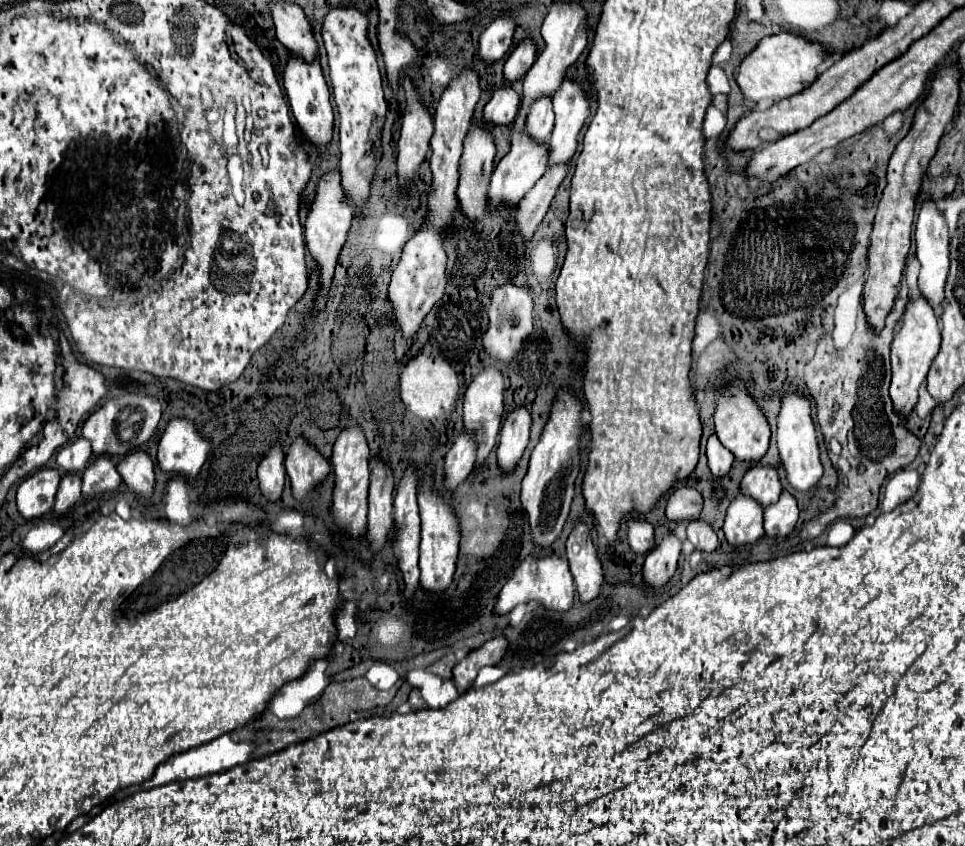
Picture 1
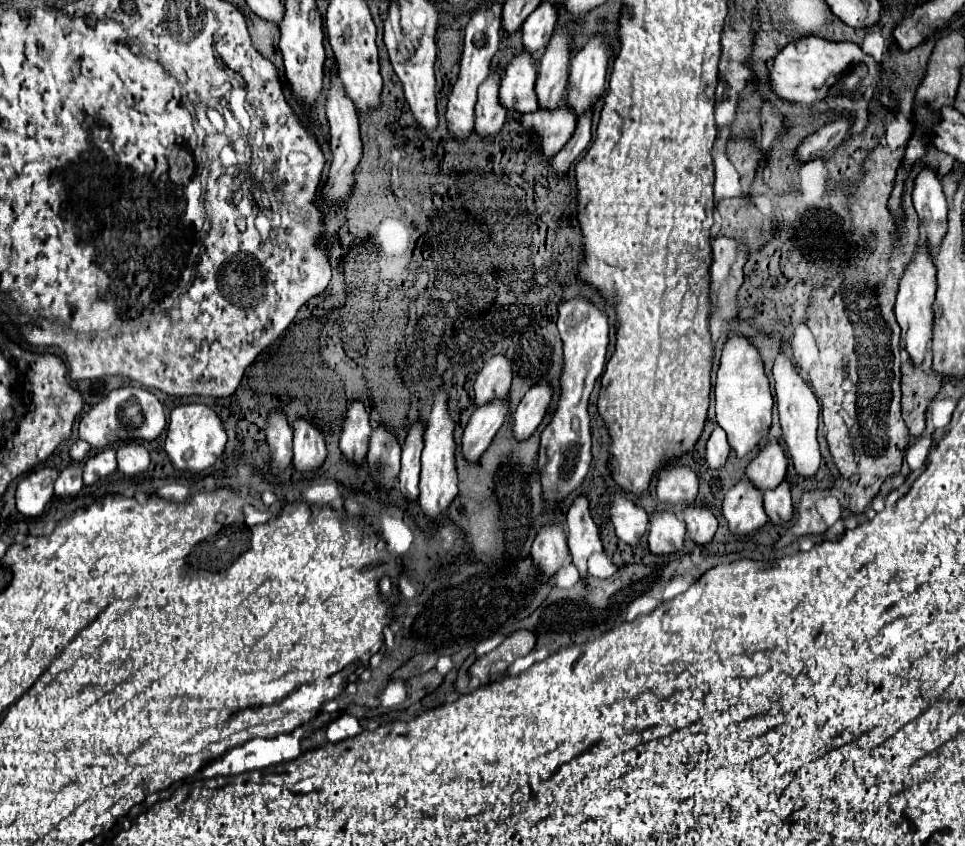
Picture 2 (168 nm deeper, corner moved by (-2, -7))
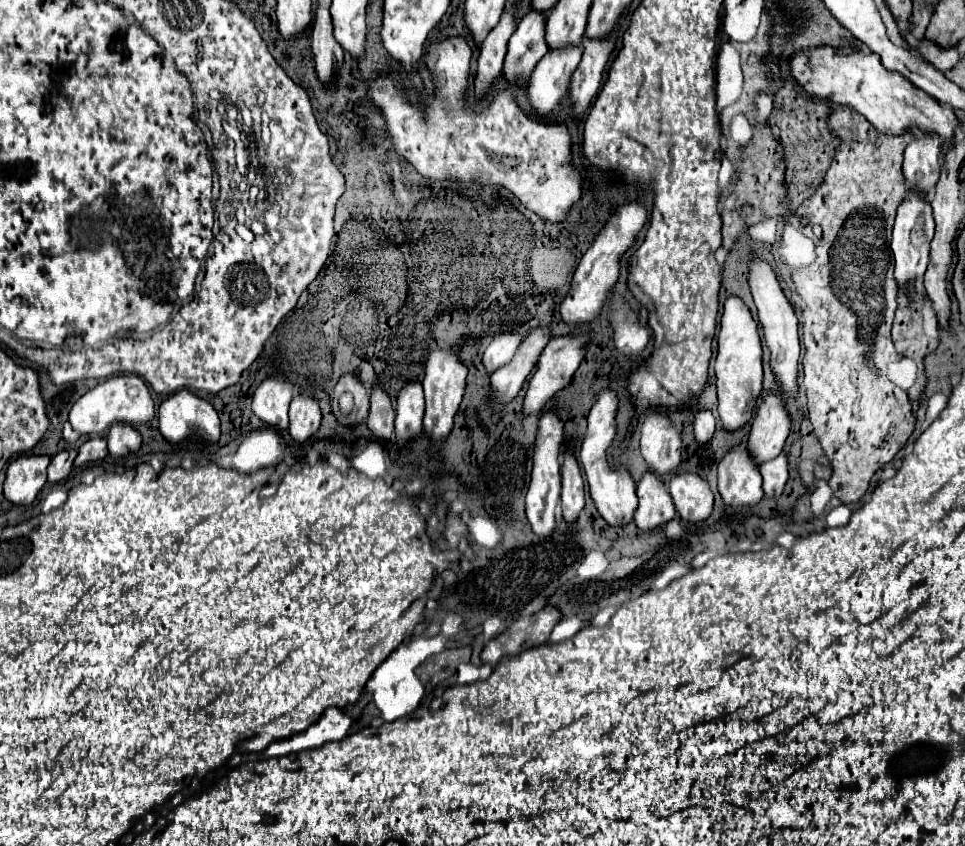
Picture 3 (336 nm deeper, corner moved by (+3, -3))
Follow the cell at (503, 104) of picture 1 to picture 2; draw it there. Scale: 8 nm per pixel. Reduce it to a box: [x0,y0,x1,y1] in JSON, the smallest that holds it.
[499,53,539,113]

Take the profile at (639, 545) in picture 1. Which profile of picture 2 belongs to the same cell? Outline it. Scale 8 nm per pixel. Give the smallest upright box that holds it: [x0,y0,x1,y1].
[609,495,649,547]

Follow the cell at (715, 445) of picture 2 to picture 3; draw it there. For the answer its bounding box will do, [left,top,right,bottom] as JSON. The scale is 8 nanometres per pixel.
[694,409,716,443]

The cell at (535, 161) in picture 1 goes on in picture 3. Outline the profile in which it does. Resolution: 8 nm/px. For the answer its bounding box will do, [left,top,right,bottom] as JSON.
[530,45,582,115]

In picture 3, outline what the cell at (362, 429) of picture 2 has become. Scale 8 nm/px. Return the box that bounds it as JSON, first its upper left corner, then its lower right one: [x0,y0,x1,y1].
[332,373,368,425]

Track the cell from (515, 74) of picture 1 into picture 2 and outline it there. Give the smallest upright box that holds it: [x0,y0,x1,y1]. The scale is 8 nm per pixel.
[523,1,557,53]

